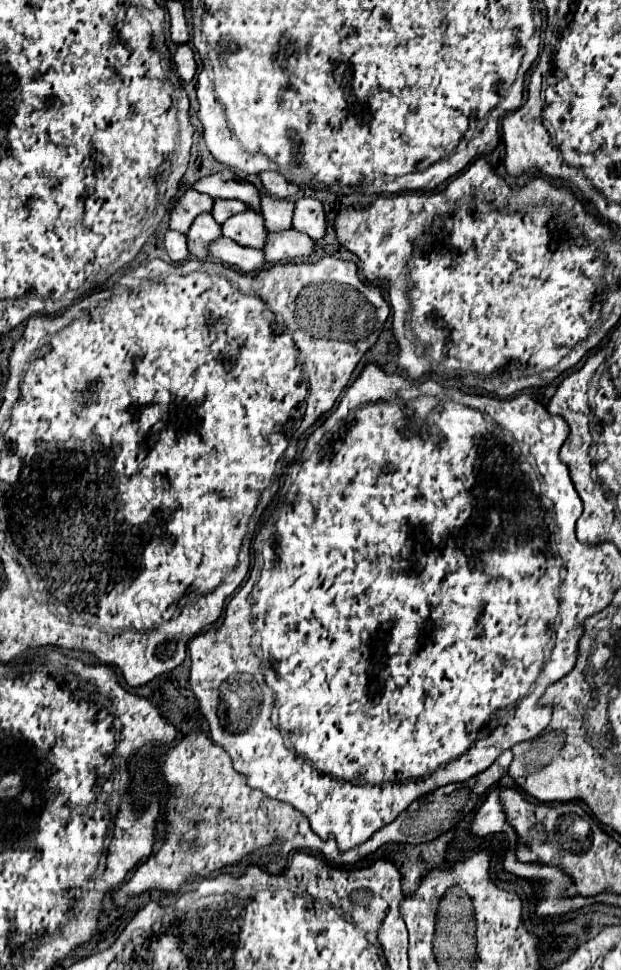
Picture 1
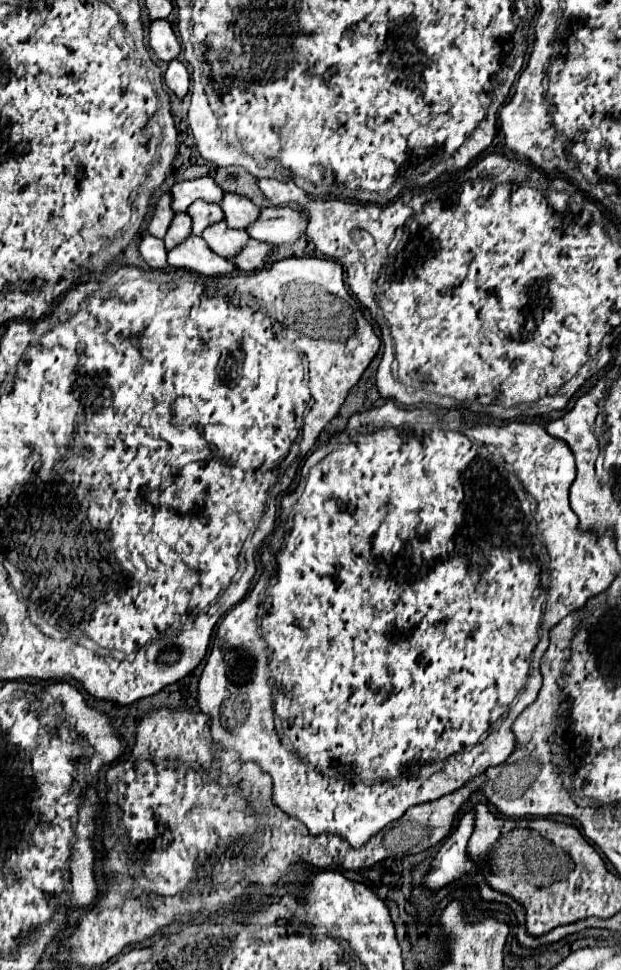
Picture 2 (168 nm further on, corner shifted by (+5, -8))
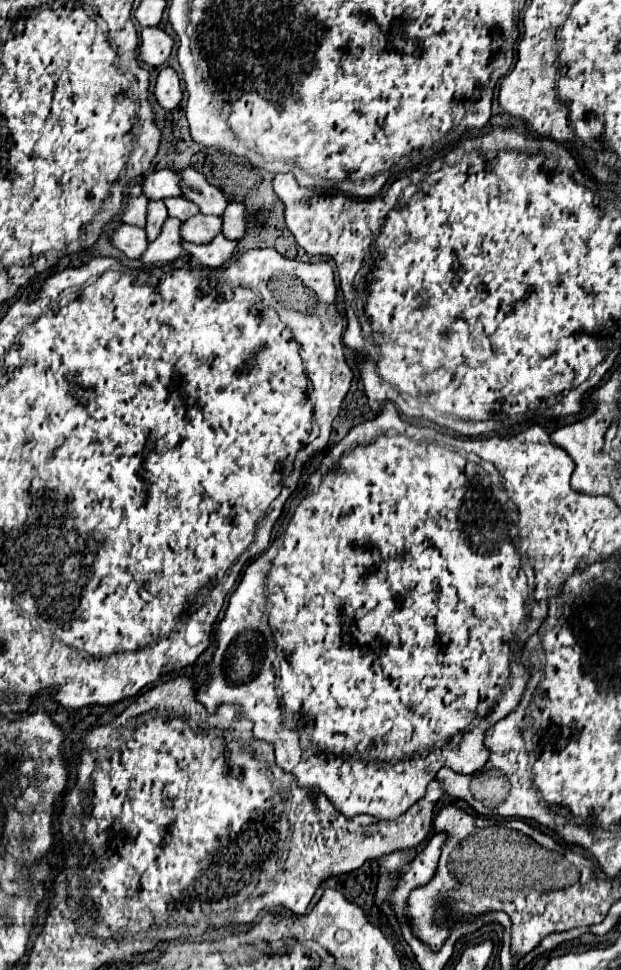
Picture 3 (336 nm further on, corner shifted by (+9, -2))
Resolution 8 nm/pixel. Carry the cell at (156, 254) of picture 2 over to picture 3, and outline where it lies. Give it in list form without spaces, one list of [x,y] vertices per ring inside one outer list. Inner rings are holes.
[[[121,225],[113,235],[113,245],[123,251],[129,259],[139,259],[147,251],[147,233],[141,227]]]

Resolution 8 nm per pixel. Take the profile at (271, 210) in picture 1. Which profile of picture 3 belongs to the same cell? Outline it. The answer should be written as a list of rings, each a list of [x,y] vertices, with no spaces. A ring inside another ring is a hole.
[[[183,169],[183,197],[197,203],[201,213],[205,215],[223,215],[223,209],[227,209],[227,205],[231,203],[219,187],[211,185],[201,173],[197,173],[195,169]]]

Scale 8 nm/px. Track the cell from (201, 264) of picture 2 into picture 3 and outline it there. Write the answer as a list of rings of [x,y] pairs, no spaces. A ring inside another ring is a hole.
[[[169,219],[163,225],[163,233],[147,247],[147,253],[143,253],[143,263],[155,263],[155,261],[175,261],[181,257],[187,257],[187,251],[183,249],[183,237],[179,237],[179,219]]]

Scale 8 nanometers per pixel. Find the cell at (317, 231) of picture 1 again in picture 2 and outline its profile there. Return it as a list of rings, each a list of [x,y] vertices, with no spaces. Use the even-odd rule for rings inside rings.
[[[265,207],[257,221],[247,225],[247,235],[271,245],[293,243],[305,233],[305,225],[307,219],[301,211],[289,207]]]

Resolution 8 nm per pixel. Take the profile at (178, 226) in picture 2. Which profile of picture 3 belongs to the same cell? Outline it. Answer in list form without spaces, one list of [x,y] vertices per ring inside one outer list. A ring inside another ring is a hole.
[[[151,201],[149,203],[149,211],[147,211],[147,239],[155,241],[155,237],[159,237],[161,229],[163,229],[163,221],[169,219],[167,207],[163,201]]]

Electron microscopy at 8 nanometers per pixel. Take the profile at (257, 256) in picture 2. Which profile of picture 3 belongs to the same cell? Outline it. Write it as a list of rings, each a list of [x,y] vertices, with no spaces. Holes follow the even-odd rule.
[[[217,235],[211,243],[207,245],[195,245],[195,243],[185,243],[183,245],[187,249],[187,253],[191,257],[195,257],[199,263],[207,265],[207,267],[221,267],[223,263],[227,263],[235,249],[237,249],[237,241],[231,241],[223,235]]]

